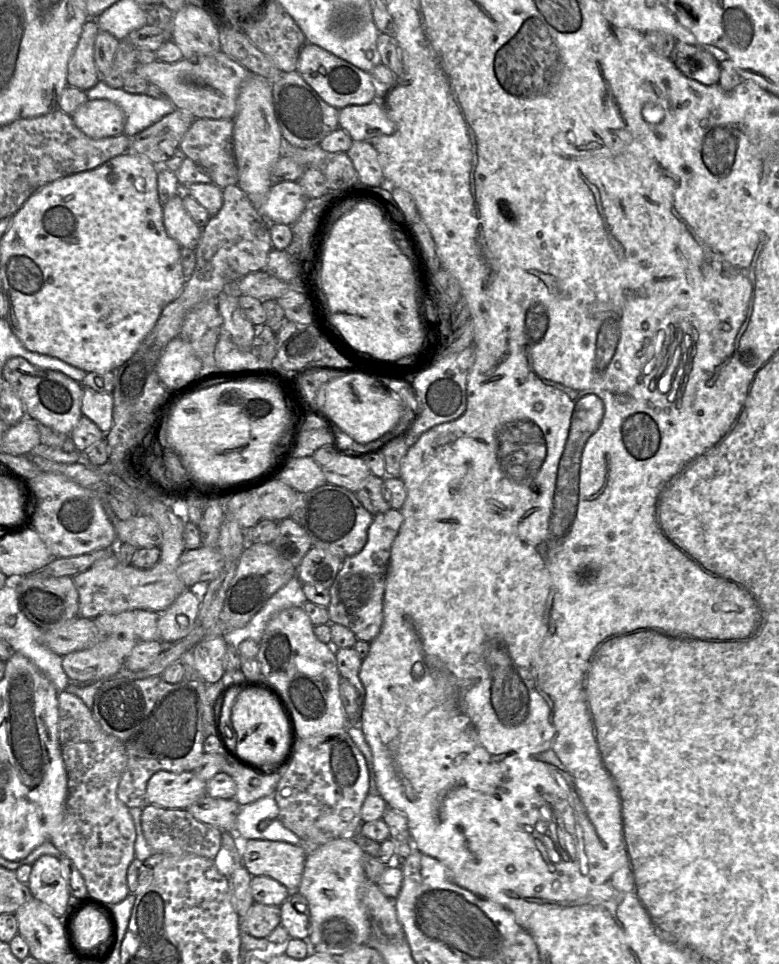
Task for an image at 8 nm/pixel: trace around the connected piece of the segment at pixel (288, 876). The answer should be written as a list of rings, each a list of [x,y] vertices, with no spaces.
[[[248,839],[242,842],[242,863],[252,876],[268,876],[275,879],[290,891],[300,885],[307,852],[302,845],[292,845],[284,841]]]

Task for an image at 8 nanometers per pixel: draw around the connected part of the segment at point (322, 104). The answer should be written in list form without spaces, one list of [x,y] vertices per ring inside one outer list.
[[[297,71],[282,72],[271,83],[272,101],[283,139],[293,147],[319,145],[332,131],[339,128],[339,110],[327,104]]]

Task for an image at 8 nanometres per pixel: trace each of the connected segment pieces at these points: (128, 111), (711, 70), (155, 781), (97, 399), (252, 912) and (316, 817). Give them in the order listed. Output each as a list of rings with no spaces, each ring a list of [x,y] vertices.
[[[103,80],[85,92],[88,100],[107,99],[123,110],[123,134],[129,137],[148,128],[175,109],[169,98],[157,99],[147,94],[130,94],[122,88],[110,87]]]
[[[677,42],[670,59],[688,78],[704,85],[717,85],[721,68],[708,51],[685,42]]]
[[[161,770],[149,779],[146,800],[148,804],[162,808],[187,809],[207,795],[206,782],[193,771],[172,773]]]
[[[83,387],[81,411],[83,416],[89,418],[104,434],[107,434],[113,421],[112,393],[98,393],[91,388]]]
[[[255,902],[247,914],[241,917],[242,929],[255,938],[267,938],[272,931],[281,924],[280,916],[280,906],[270,906]]]
[[[346,729],[299,739],[294,758],[282,772],[274,799],[282,824],[304,844],[319,846],[331,839],[354,837],[362,824],[361,808],[368,795],[365,758]]]

